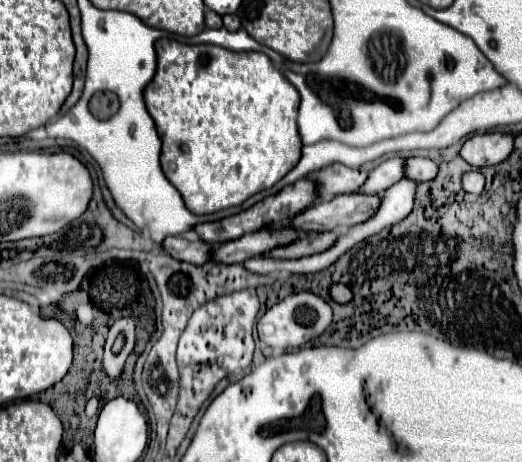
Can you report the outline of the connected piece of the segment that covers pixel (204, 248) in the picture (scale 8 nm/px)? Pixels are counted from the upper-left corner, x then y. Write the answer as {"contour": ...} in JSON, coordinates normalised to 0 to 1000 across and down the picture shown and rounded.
{"contour":[[[324,513],[308,526],[308,535],[320,543],[339,565],[358,565],[370,574],[389,574],[400,565],[400,543],[404,530],[374,517],[343,517],[343,513]]]}

